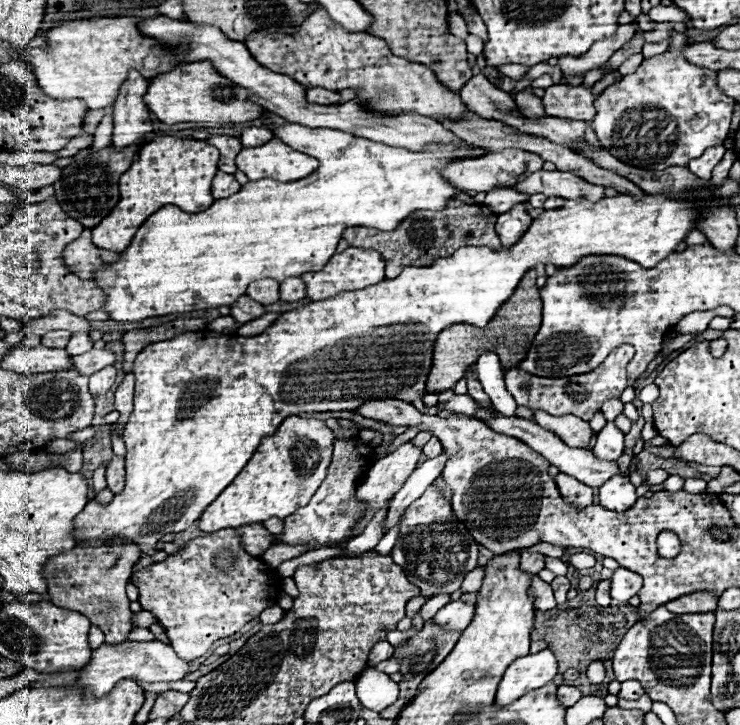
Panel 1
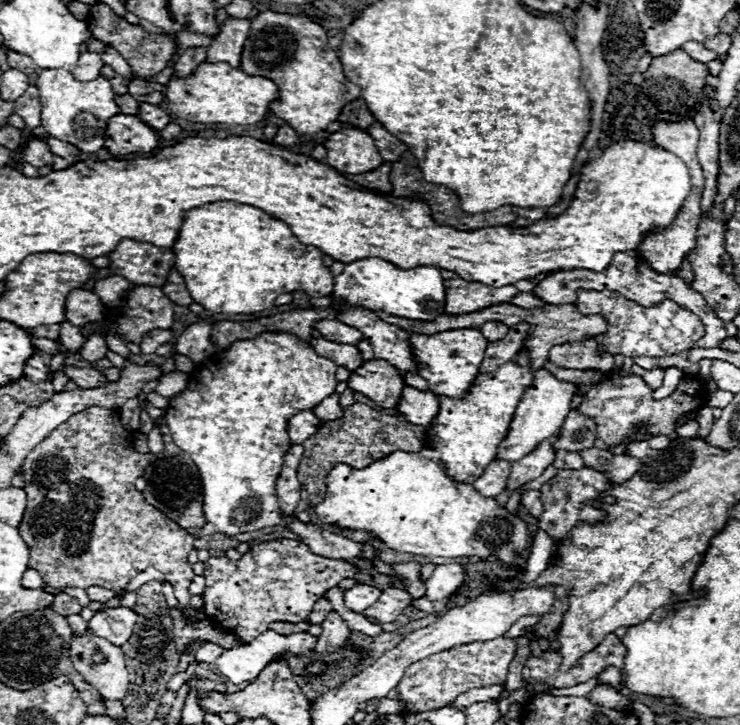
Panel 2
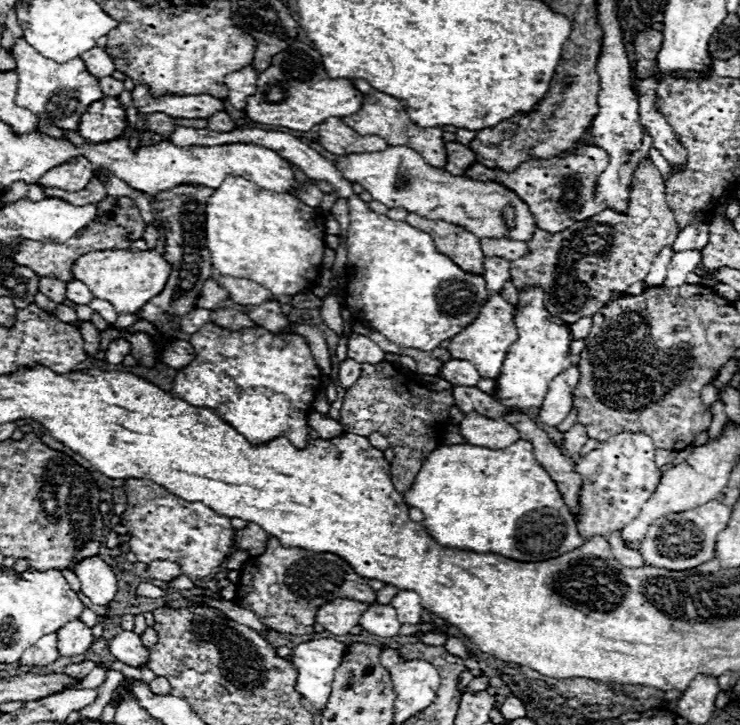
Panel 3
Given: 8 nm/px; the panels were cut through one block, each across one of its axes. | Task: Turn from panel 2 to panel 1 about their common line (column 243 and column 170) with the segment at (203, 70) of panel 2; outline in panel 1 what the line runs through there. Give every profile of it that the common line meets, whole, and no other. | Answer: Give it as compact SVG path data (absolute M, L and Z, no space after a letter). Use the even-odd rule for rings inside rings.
M190 62L180 64L172 72L158 74L150 80L148 92L144 94L146 108L156 114L164 124L180 122L248 122L262 116L264 108L246 98L246 90L238 88L224 76L220 76L210 62ZM224 88L232 90L232 98L224 100Z

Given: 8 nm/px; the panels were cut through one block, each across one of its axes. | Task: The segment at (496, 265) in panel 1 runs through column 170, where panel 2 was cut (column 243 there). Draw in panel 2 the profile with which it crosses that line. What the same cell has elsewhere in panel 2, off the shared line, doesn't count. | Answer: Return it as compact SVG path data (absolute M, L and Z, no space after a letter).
M262 332L250 340L236 340L224 352L216 352L202 364L198 364L188 376L186 388L170 398L166 408L166 426L172 432L174 444L190 454L194 464L198 466L202 488L204 488L204 516L208 524L214 524L220 532L234 536L242 532L252 532L270 526L286 526L290 532L298 534L300 540L310 548L310 552L336 560L360 560L362 544L348 540L340 534L332 534L312 522L304 524L290 514L286 518L280 516L278 496L276 496L276 480L280 476L284 456L290 450L288 436L288 420L302 412L316 408L324 398L334 394L338 380L334 378L338 366L322 358L314 352L314 348L298 340L294 334L286 332Z

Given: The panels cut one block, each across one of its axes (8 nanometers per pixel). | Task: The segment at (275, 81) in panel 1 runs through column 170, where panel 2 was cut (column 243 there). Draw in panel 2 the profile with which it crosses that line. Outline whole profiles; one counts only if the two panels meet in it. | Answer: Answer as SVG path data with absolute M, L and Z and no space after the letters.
M228 18L220 26L220 34L208 46L208 62L230 62L234 68L240 66L244 42L250 32L248 18Z

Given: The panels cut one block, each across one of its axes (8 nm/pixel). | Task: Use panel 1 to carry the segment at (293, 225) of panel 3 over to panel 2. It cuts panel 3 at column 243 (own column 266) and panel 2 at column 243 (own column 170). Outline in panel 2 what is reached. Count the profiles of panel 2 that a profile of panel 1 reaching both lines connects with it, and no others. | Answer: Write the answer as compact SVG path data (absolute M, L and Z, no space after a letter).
M214 202L196 210L186 212L184 224L180 226L180 234L176 244L172 246L176 254L176 270L182 272L186 286L190 288L190 296L194 302L204 306L216 314L254 314L274 306L274 300L280 294L304 290L308 296L322 298L332 294L334 278L330 270L322 262L322 252L318 248L310 248L298 242L286 224L274 220L270 214L242 204L230 202Z

